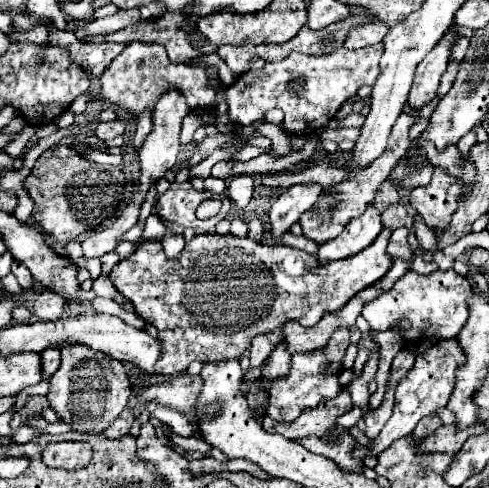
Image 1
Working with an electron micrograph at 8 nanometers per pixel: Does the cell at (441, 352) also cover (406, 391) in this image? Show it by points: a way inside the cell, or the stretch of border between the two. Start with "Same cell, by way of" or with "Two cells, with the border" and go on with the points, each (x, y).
Same cell, by way of (428, 368)

